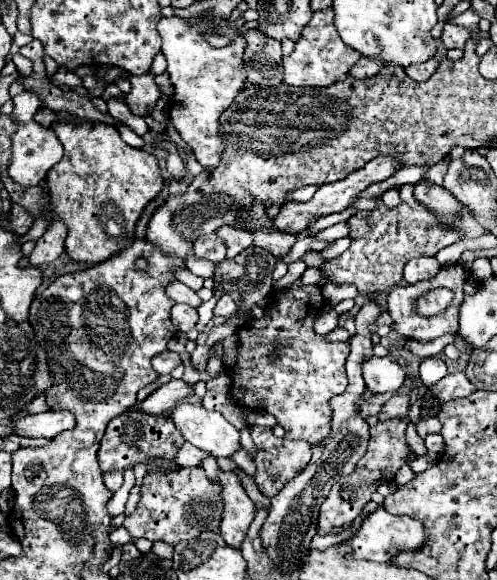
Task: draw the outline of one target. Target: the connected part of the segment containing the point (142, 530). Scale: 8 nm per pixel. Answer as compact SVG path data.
M202 467L150 471L142 481L140 501L124 519L124 527L134 539L144 537L150 541L164 541L168 545L176 545L184 539L196 539L204 531L218 531L224 507L220 493L222 485L212 481Z

